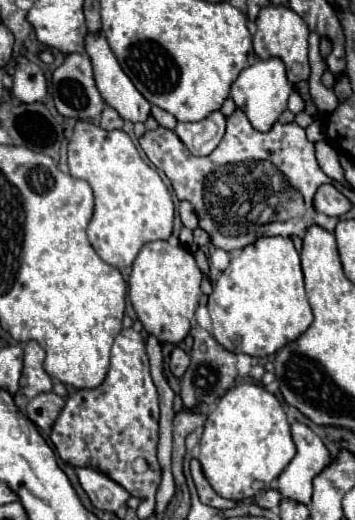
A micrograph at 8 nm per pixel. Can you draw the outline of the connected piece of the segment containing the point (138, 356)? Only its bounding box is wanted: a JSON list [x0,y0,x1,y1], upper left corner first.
[51,329,161,497]

